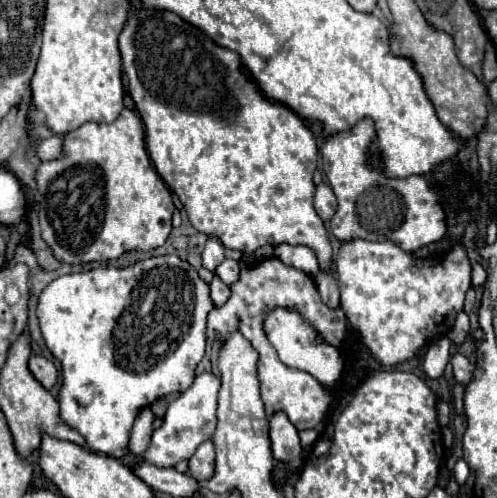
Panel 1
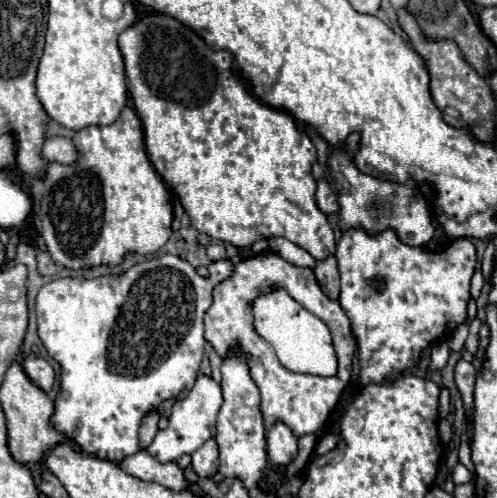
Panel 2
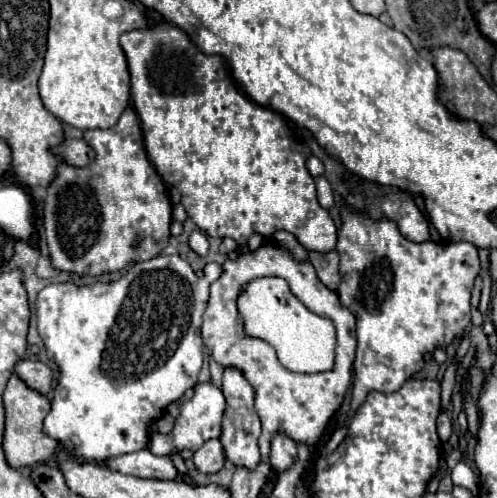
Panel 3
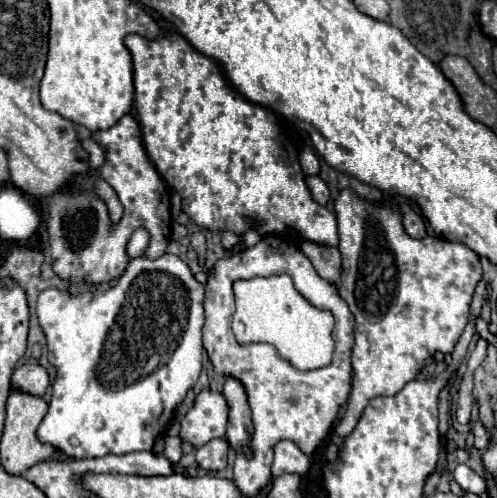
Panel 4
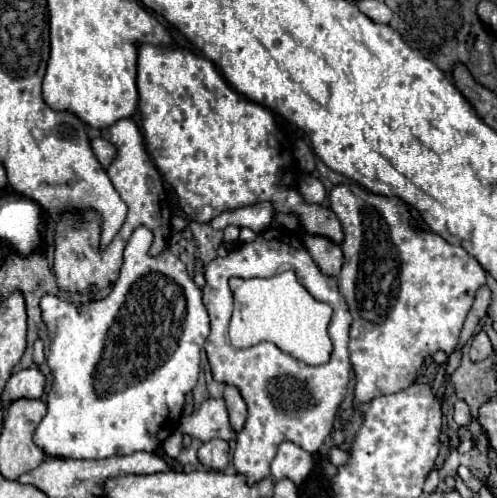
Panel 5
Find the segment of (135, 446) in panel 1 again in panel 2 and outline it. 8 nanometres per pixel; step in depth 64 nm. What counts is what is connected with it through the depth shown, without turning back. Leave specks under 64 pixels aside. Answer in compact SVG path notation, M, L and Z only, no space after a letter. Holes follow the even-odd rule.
M152 410L152 412L148 412L144 418L142 418L142 424L140 424L140 430L138 430L138 446L140 446L140 450L146 450L150 444L152 444L152 440L154 440L154 436L156 436L156 432L158 432L158 412L156 410Z

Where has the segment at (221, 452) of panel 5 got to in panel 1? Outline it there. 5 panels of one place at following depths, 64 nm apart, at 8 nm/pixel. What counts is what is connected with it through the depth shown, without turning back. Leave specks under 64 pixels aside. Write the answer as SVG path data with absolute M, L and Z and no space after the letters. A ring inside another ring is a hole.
M206 440L188 460L190 476L196 480L210 480L214 476L214 444Z

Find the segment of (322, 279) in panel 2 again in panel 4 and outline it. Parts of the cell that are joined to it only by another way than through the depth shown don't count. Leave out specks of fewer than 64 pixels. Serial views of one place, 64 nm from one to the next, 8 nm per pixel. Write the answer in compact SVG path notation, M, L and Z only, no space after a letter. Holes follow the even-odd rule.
M302 242L300 250L310 258L320 278L338 284L340 282L340 252L332 246L316 246L312 242Z

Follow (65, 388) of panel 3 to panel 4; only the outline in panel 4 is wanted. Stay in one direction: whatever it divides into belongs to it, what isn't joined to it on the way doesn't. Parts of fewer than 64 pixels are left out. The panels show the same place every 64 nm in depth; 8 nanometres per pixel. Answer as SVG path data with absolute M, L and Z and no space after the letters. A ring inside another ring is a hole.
M140 228L134 232L134 256L132 256L126 272L120 276L120 280L112 288L108 288L104 292L86 290L78 296L72 296L68 290L46 288L38 296L38 308L36 308L38 322L46 336L48 362L56 368L56 380L52 386L50 408L38 428L38 436L40 436L40 440L44 440L44 442L52 444L54 448L62 450L64 454L68 454L70 458L100 458L106 454L128 454L128 452L138 452L138 450L152 450L156 438L160 434L164 434L164 430L172 418L172 410L186 398L188 388L192 388L200 376L200 370L202 370L202 326L204 326L204 284L200 284L192 276L188 264L182 262L174 254L164 254L156 260L144 258L146 246L148 246L148 234L144 228Z

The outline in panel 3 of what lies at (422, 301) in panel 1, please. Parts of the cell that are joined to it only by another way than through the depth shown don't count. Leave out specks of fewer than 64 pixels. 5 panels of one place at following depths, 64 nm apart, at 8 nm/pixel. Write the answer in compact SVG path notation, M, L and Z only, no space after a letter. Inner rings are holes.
M348 206L342 208L342 228L338 232L338 246L336 252L340 256L340 274L342 274L342 282L338 288L338 298L340 302L356 316L356 336L358 336L358 350L356 350L356 360L354 360L354 372L356 372L356 380L354 380L354 390L352 390L352 408L350 408L350 416L352 412L356 412L356 408L364 402L364 396L368 396L368 392L372 388L376 388L378 392L396 392L396 388L400 388L400 384L404 384L404 380L412 378L424 364L424 354L426 352L434 352L436 348L448 348L452 340L456 340L458 336L462 336L466 332L466 328L470 326L470 292L474 286L474 278L480 274L480 260L478 260L478 250L474 244L470 242L448 242L448 244L434 244L434 242L408 242L398 226L392 220L372 220L362 212L354 212Z

